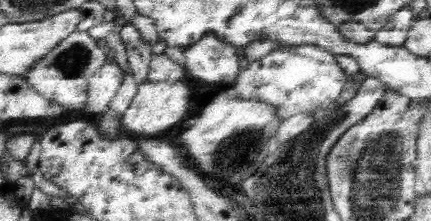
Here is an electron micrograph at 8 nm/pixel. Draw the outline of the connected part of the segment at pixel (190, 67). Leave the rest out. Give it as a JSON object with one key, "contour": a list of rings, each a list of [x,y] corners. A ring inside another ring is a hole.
{"contour":[[[214,35],[189,45],[185,52],[185,72],[205,84],[231,88],[239,76],[237,50]]]}

